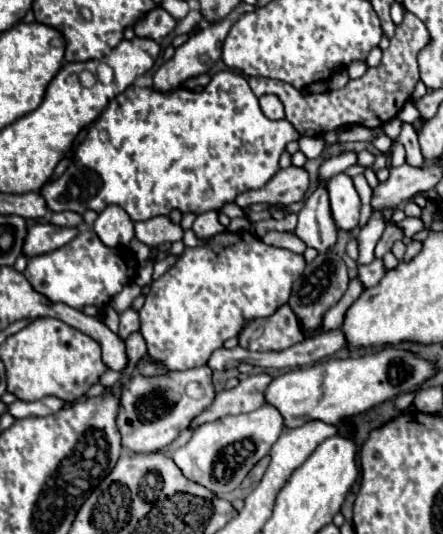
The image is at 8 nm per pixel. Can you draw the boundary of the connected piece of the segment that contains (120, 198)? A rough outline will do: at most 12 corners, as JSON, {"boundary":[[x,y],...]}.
{"boundary":[[248,81],[130,85],[40,195],[132,221],[222,211],[300,133]]}

